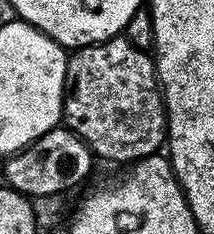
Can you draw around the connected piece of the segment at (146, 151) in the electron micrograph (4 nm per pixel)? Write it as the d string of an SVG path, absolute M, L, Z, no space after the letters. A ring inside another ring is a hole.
M126 38L74 49L67 58L67 90L63 94L62 123L72 128L100 161L134 162L156 155L167 139L167 109L163 107L163 93L154 59L144 49L129 43Z

